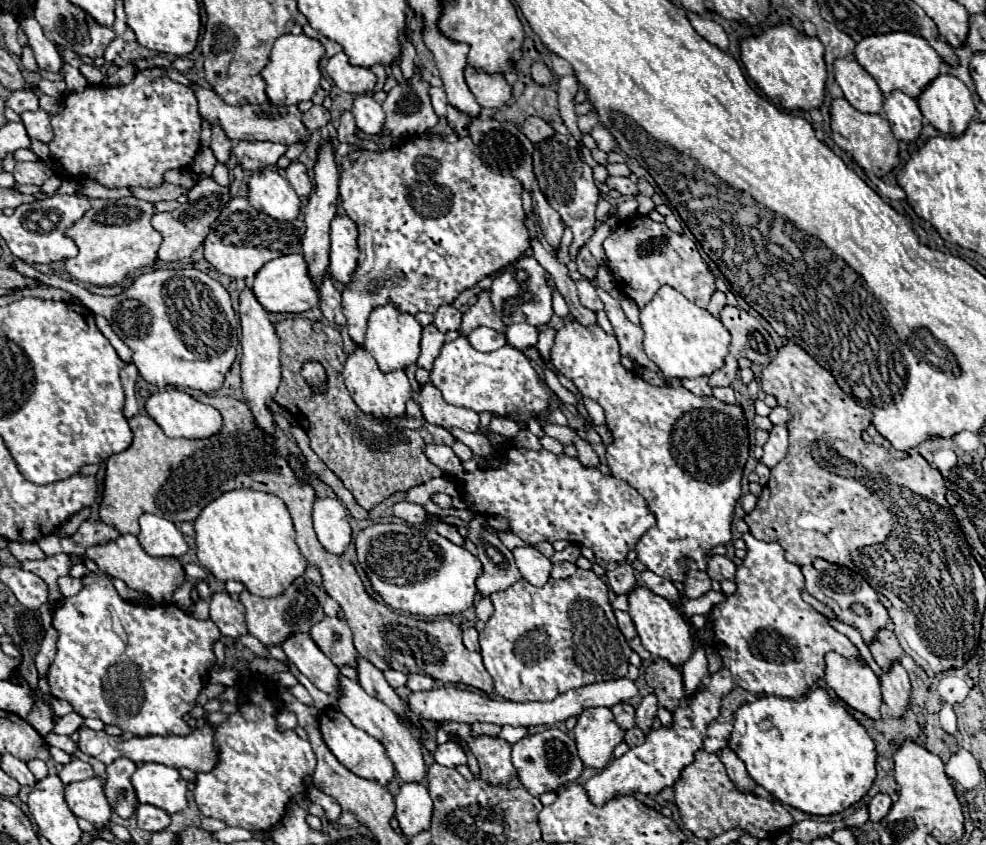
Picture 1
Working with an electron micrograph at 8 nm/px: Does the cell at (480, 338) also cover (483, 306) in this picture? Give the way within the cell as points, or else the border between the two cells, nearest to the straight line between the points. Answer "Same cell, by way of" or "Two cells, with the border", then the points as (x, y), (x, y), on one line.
Two cells, with the border (466, 337), (472, 330), (480, 326), (493, 328), (501, 335), (505, 335)

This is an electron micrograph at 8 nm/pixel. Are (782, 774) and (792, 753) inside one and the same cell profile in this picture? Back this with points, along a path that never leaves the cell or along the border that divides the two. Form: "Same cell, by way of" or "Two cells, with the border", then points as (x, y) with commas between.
Same cell, by way of (789, 765)

